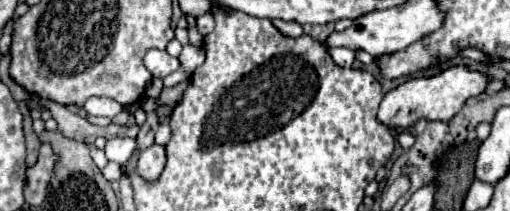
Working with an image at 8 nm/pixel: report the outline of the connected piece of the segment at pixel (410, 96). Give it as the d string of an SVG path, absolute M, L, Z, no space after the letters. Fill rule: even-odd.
M464 64L448 66L448 68L444 68L442 72L438 72L434 76L410 78L408 82L404 82L398 88L390 90L382 98L382 104L380 104L380 110L378 110L378 120L382 124L394 126L394 128L408 128L414 122L418 122L420 118L446 122L448 118L452 118L464 106L464 102L468 98L484 94L488 82L490 82L488 74L478 72L478 70L470 70Z

